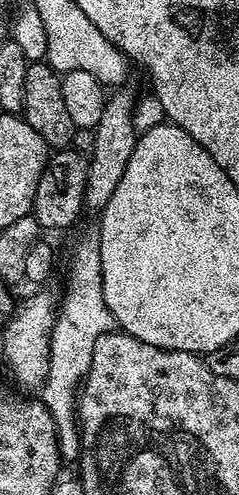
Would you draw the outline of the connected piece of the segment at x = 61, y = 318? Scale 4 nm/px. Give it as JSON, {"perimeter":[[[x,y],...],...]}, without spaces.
{"perimeter":[[[99,239],[80,240],[68,260],[68,281],[64,284],[64,297],[58,300],[54,330],[50,338],[48,377],[42,385],[42,403],[54,418],[58,434],[59,452],[63,461],[75,463],[81,457],[80,427],[77,420],[76,398],[84,376],[94,358],[98,338],[113,331],[114,321],[102,294],[102,260]]]}

